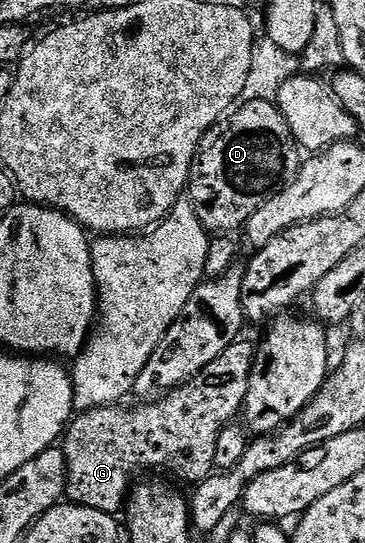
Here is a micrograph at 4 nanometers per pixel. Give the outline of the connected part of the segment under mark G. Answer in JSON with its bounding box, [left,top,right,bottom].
[63,341,255,516]

